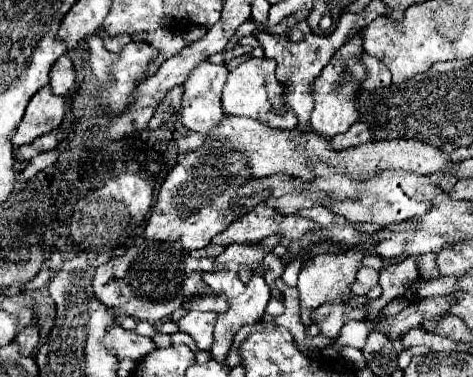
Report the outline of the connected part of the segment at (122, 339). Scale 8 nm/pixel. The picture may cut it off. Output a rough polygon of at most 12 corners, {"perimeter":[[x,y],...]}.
{"perimeter":[[113,326],[103,346],[119,360],[141,360],[155,344],[133,330]]}

